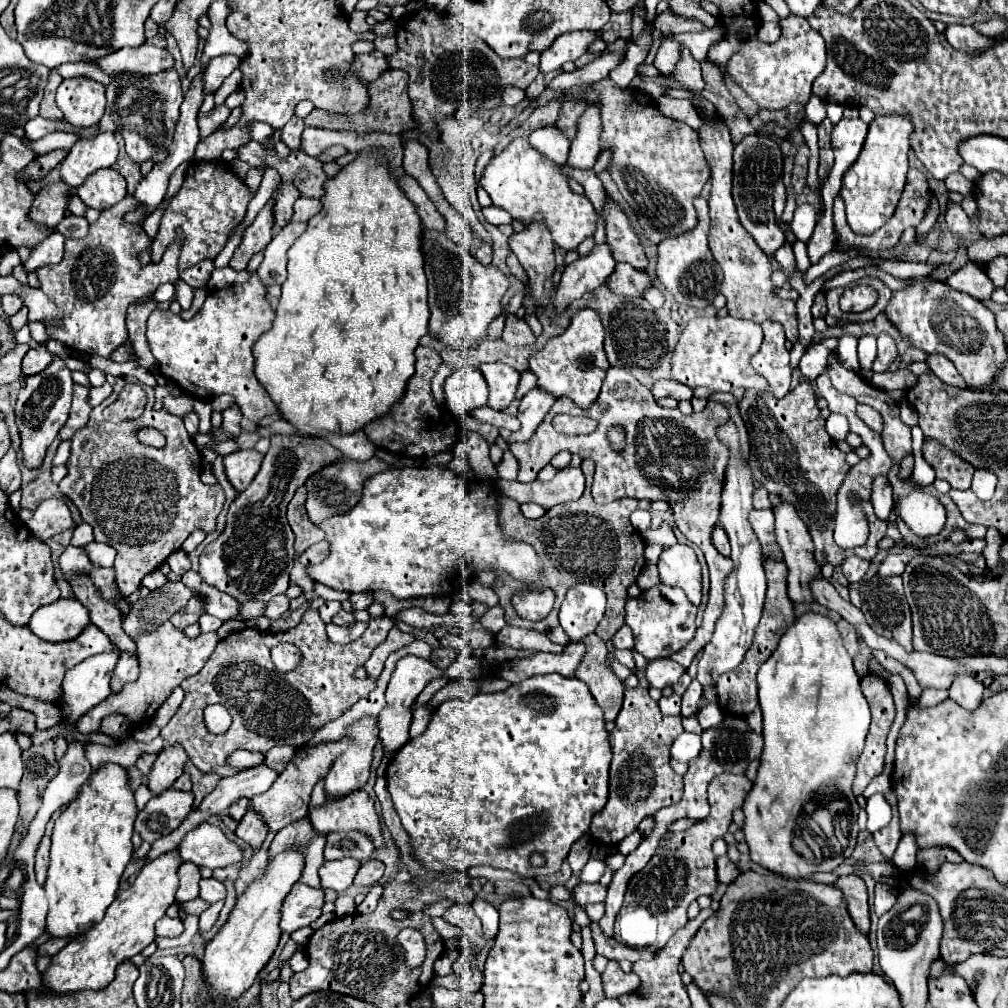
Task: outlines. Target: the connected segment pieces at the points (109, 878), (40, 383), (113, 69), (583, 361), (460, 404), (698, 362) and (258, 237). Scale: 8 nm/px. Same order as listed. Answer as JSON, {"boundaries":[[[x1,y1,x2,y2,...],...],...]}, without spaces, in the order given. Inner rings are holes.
{"boundaries":[[[102,764,82,786,80,796,68,804,68,808,54,822,52,832,52,848,50,848,50,866,44,882,46,898,48,898,48,914,46,914,46,934,50,938,76,938,82,936,88,928,92,928,98,920,102,920,106,908,116,898,120,878,128,862,132,860,132,830,136,820,136,804,134,792,128,788,126,768,118,764]],[[54,360,46,370,40,374,28,376,22,390,18,392,14,414,16,414,16,426,20,432,20,450,22,450,22,460,26,468,34,470,40,468,46,456,48,446,60,432,60,428,68,420,68,410,70,410,70,400,72,400,72,376,70,370,64,366,62,360]],[[144,42,138,48,122,48,110,56,98,60,98,66,106,74,134,72,134,74,156,74,174,68,174,58,166,48]],[[580,310,564,334,548,340,546,346,530,358,530,370,538,376,538,386,558,398,570,398,580,408,588,408,598,398,608,368,610,364,604,354,604,326,592,310]],[[464,366,446,378,444,398,446,398,446,404,450,406,450,410,458,418,464,418,472,410,486,406,488,384,478,368],[458,410,464,410,464,414,458,414]],[[708,316,694,318,680,336,680,342,672,358,672,378,686,386,708,386,716,392,730,392,732,388,743,387,757,391,767,391,766,379,754,372,750,356,758,352,762,344,762,328,750,320,740,320,734,316]],[[270,200,256,216,256,220,246,228,244,232,244,238,240,242,240,246,236,248,232,260,230,260,230,268,236,268,236,270,244,270,248,268,248,262,250,258,256,254,256,252,262,252,268,242,272,240,272,204,274,200]]]}

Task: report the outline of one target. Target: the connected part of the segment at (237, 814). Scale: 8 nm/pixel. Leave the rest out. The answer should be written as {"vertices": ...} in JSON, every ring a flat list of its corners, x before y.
{"vertices":[[240,798,240,800,236,800,234,804,230,804,230,808,228,808,228,814,238,822,244,814,246,814,246,810,248,810,248,798]]}

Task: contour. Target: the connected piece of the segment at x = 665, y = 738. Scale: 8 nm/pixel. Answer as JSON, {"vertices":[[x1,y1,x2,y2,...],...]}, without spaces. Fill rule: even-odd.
{"vertices":[[632,688,624,694,616,728,610,732,614,750,610,766,610,798,600,814,592,818,590,834,596,844,616,846,626,834,634,832,644,816,652,816,682,798,682,776,670,768,670,746,682,734,680,716,664,716,646,688]]}

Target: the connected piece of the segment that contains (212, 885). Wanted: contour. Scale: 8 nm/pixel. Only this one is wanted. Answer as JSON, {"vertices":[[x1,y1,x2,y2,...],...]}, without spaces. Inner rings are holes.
{"vertices":[[208,878,208,880,200,880,200,898,204,898,206,902,214,904,218,900,224,900,224,884,218,882,216,878]]}

